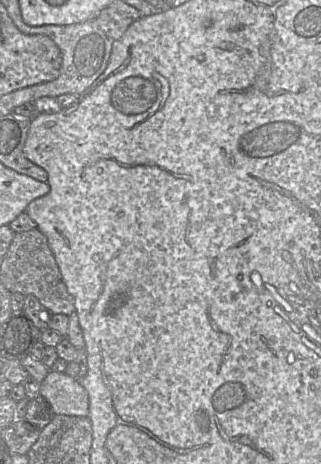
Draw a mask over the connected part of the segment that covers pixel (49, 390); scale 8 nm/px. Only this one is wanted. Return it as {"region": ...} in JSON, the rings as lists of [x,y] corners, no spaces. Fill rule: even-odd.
{"region":[[[49,370],[45,379],[40,383],[40,395],[49,403],[55,415],[88,417],[88,394],[80,382],[66,373]]]}

